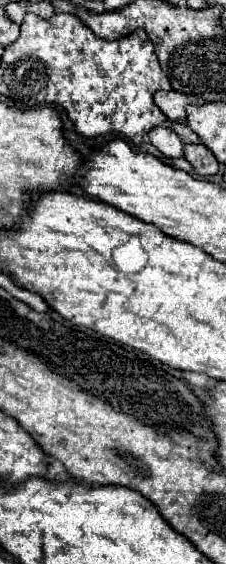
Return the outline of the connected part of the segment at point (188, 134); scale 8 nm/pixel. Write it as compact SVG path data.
M174 122L174 124L170 124L170 128L178 134L178 138L180 138L184 144L186 144L186 142L196 142L196 144L200 142L200 138L198 138L198 136L188 128L188 126L184 126L184 124Z

